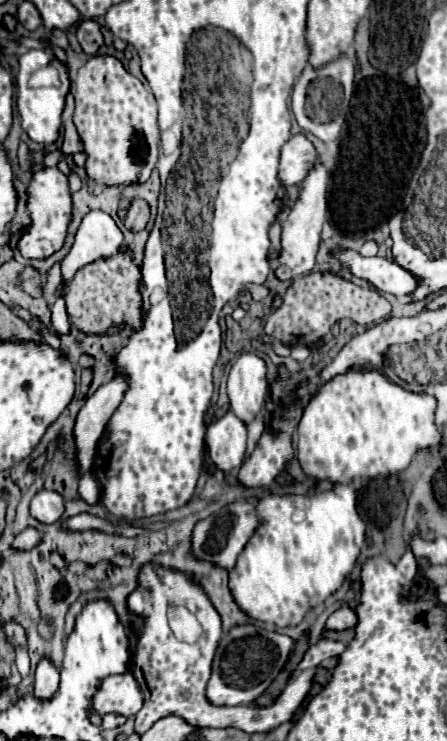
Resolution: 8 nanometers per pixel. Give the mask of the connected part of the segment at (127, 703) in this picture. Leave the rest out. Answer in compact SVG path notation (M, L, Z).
M130 671L106 677L90 705L90 709L98 711L100 715L118 713L124 717L136 715L140 707L142 707L142 693Z

